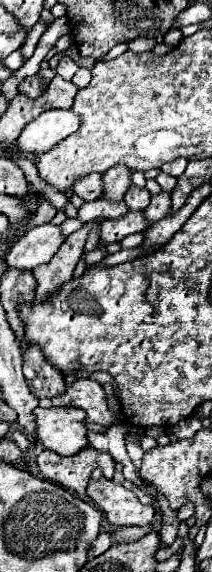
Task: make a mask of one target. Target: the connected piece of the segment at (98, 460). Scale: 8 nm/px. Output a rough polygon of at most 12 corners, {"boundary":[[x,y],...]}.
{"boundary":[[90,445],[70,457],[44,449],[38,467],[46,479],[86,491],[96,467],[114,475],[112,455]]}

